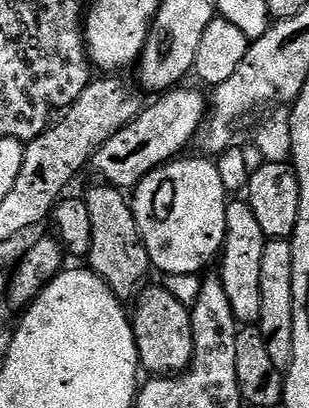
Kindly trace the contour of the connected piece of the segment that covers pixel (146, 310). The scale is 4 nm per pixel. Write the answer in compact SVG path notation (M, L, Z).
M150 284L136 298L137 310L132 310L133 334L137 344L137 359L149 375L176 375L184 373L193 358L195 339L191 327L191 309L165 289L164 284Z

